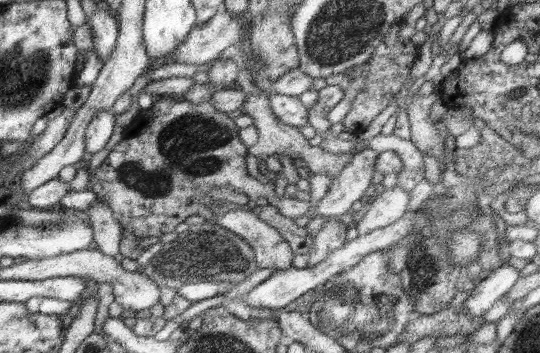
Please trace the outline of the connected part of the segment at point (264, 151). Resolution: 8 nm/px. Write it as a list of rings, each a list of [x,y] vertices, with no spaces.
[[[247,93],[243,104],[240,106],[240,112],[249,114],[253,118],[253,126],[258,130],[258,141],[249,148],[249,152],[256,157],[266,160],[273,154],[286,154],[311,170],[312,174],[326,174],[336,177],[342,168],[347,166],[353,154],[343,153],[336,155],[325,151],[319,146],[311,146],[309,140],[303,135],[297,127],[281,122],[272,111],[272,105],[268,93]]]

